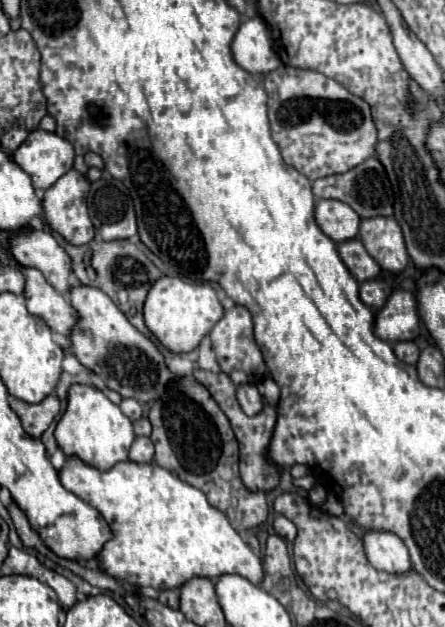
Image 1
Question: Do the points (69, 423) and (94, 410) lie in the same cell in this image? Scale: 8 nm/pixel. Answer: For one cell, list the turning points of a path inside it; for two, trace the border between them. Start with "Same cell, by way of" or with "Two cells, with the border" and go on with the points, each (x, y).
Same cell, by way of (85, 423)

